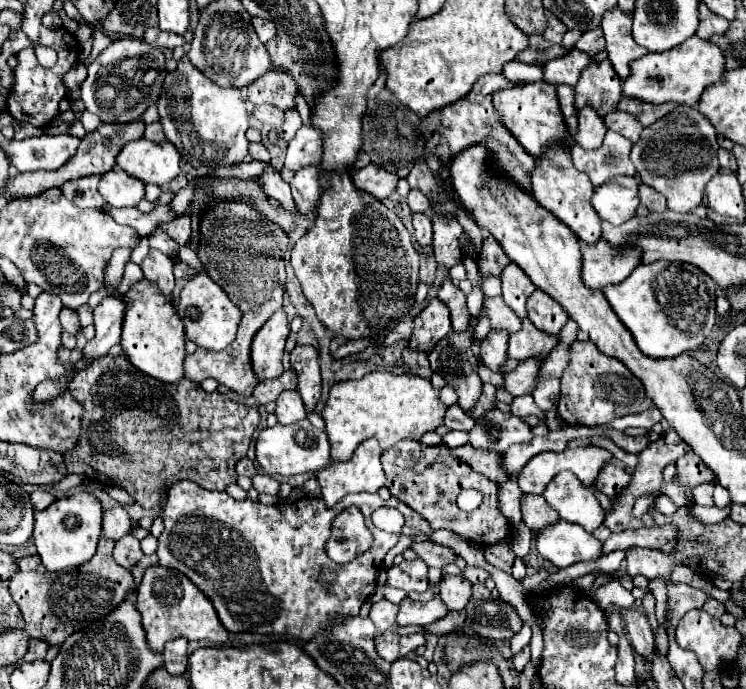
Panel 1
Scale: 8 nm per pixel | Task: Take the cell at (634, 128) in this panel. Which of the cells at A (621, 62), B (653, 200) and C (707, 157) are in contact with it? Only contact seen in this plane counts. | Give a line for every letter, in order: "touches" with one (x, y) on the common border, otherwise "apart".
A: apart
B: apart
C: touches (639, 135)

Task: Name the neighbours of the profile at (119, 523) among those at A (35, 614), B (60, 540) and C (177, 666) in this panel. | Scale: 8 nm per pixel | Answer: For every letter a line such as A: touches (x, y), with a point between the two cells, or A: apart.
A: touches (107, 537)
B: touches (102, 522)
C: apart

